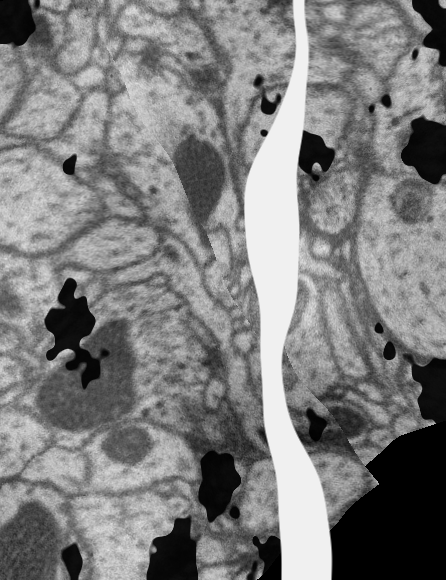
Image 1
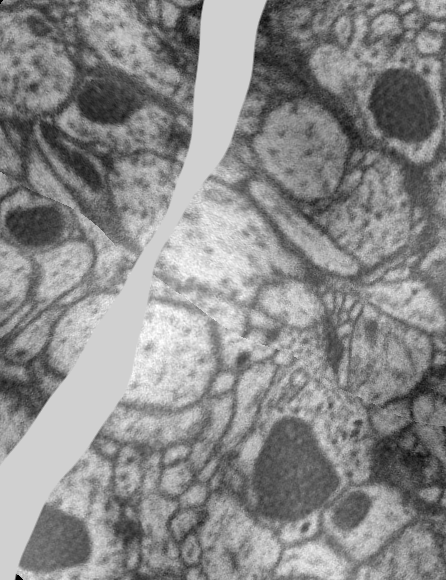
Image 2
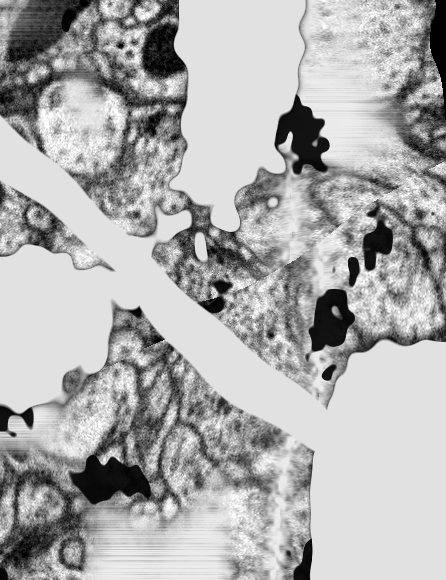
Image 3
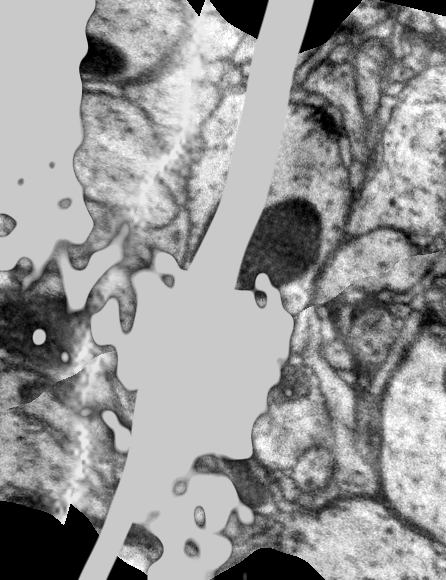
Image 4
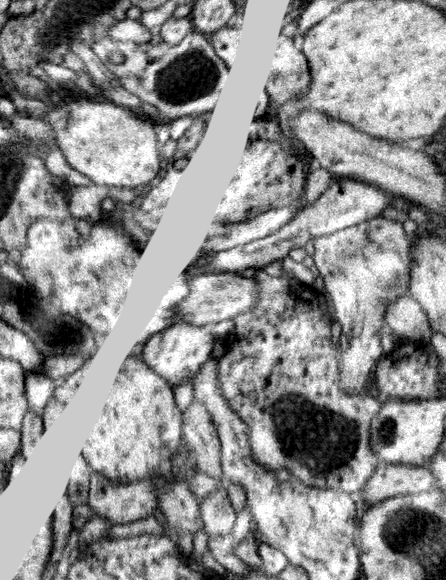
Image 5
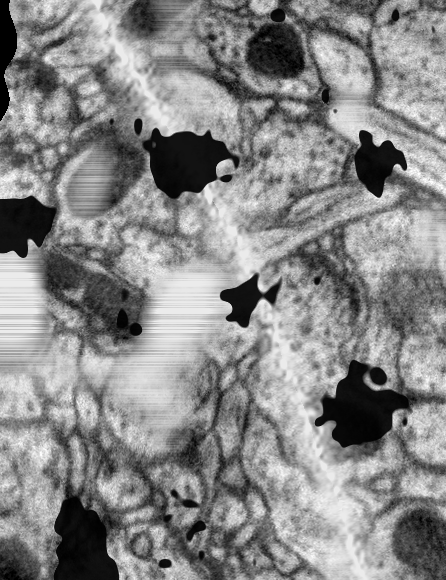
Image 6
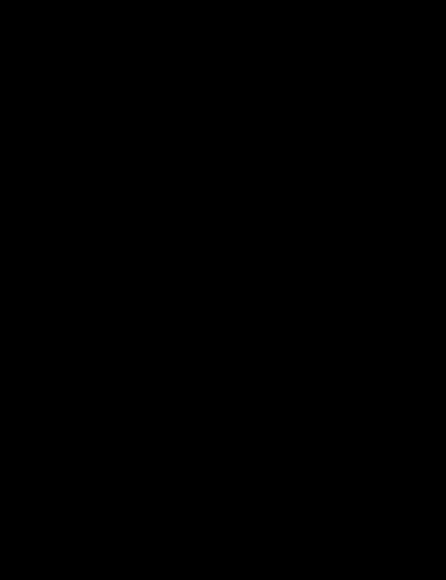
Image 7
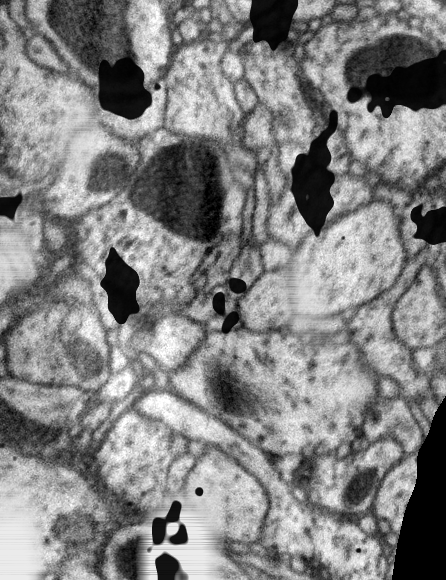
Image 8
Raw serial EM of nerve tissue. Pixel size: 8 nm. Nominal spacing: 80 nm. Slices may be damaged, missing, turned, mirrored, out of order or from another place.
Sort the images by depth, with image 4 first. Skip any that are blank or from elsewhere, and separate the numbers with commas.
4, 1, 8, 2, 5, 6, 3

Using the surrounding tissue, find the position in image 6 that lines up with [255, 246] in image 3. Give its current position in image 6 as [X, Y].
[369, 254]

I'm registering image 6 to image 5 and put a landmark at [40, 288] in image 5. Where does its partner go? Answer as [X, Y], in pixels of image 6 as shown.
[117, 277]

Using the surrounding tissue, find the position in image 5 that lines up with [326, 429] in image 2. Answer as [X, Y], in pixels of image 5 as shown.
[314, 384]

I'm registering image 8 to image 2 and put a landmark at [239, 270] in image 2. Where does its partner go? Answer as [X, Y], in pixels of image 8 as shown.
[238, 364]

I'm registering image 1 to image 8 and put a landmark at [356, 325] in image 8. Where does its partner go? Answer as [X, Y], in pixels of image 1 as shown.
[87, 156]

